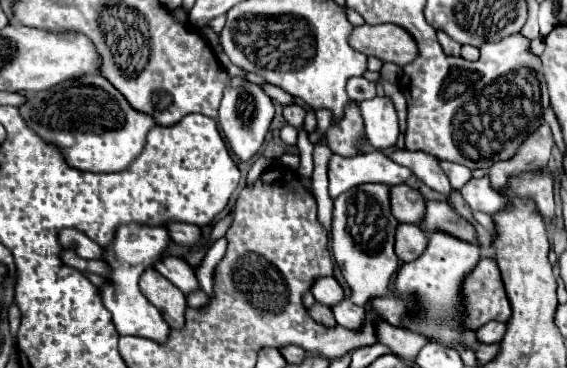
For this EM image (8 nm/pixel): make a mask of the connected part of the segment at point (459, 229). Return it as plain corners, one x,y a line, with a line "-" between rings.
428,200
424,224
420,224
420,228
424,232
444,230
444,232
448,232
448,234
452,234
460,240
466,240
466,242
472,242
472,244
478,242
474,226
460,212
456,212
452,206
448,206
448,202

